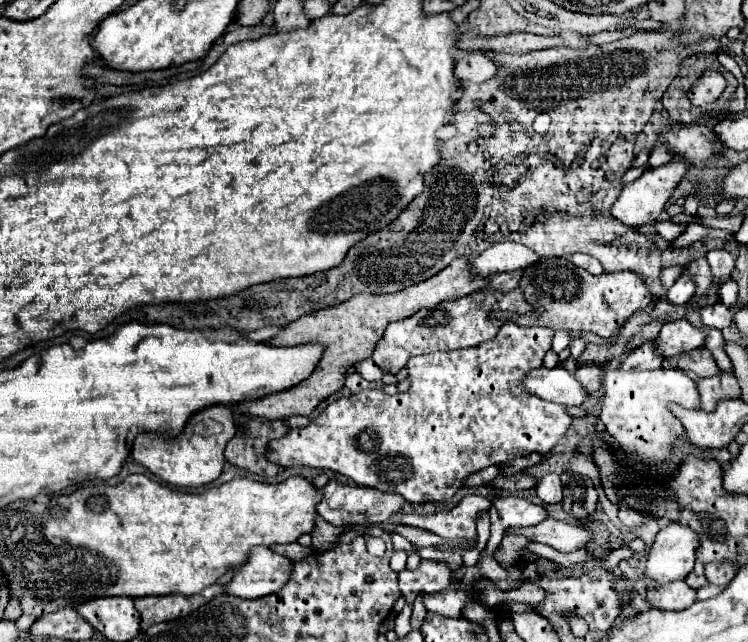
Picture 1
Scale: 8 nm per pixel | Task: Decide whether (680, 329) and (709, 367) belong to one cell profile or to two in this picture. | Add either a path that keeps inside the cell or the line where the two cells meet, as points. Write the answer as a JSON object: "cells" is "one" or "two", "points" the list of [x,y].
{"cells":"two","points":[[664,357],[675,356],[676,354],[681,354],[682,352],[689,352],[704,345]]}

